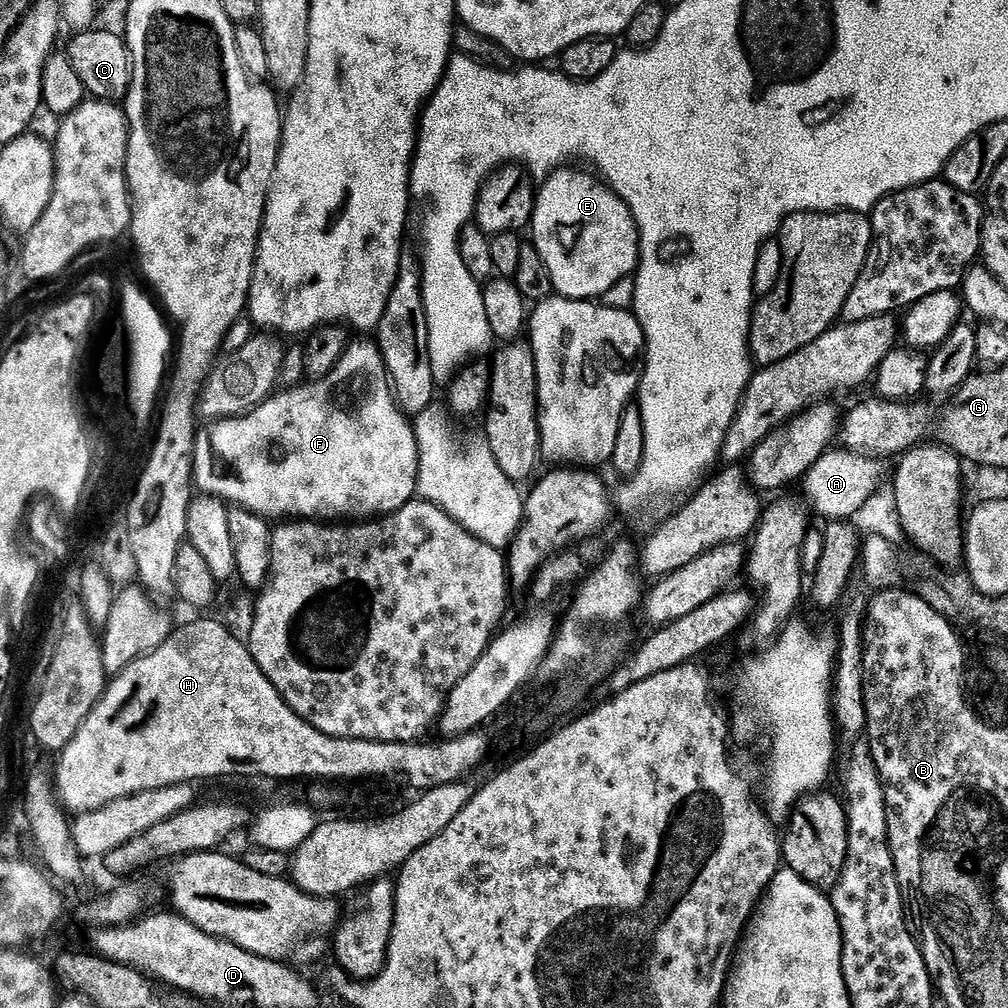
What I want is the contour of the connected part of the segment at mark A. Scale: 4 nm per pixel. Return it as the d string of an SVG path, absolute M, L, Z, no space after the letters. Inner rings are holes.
M836 446L824 452L802 481L802 487L808 491L807 499L815 515L817 512L818 515L824 516L825 521L855 517L856 512L866 505L871 496L881 491L884 468L880 464L883 463L877 457L866 456L863 452L850 452L843 446Z

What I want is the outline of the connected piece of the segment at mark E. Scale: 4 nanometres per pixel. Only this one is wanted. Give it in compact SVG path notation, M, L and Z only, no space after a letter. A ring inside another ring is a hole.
M557 167L539 185L530 240L542 254L559 295L595 301L614 282L635 273L640 263L640 231L626 202L599 175L568 167Z

